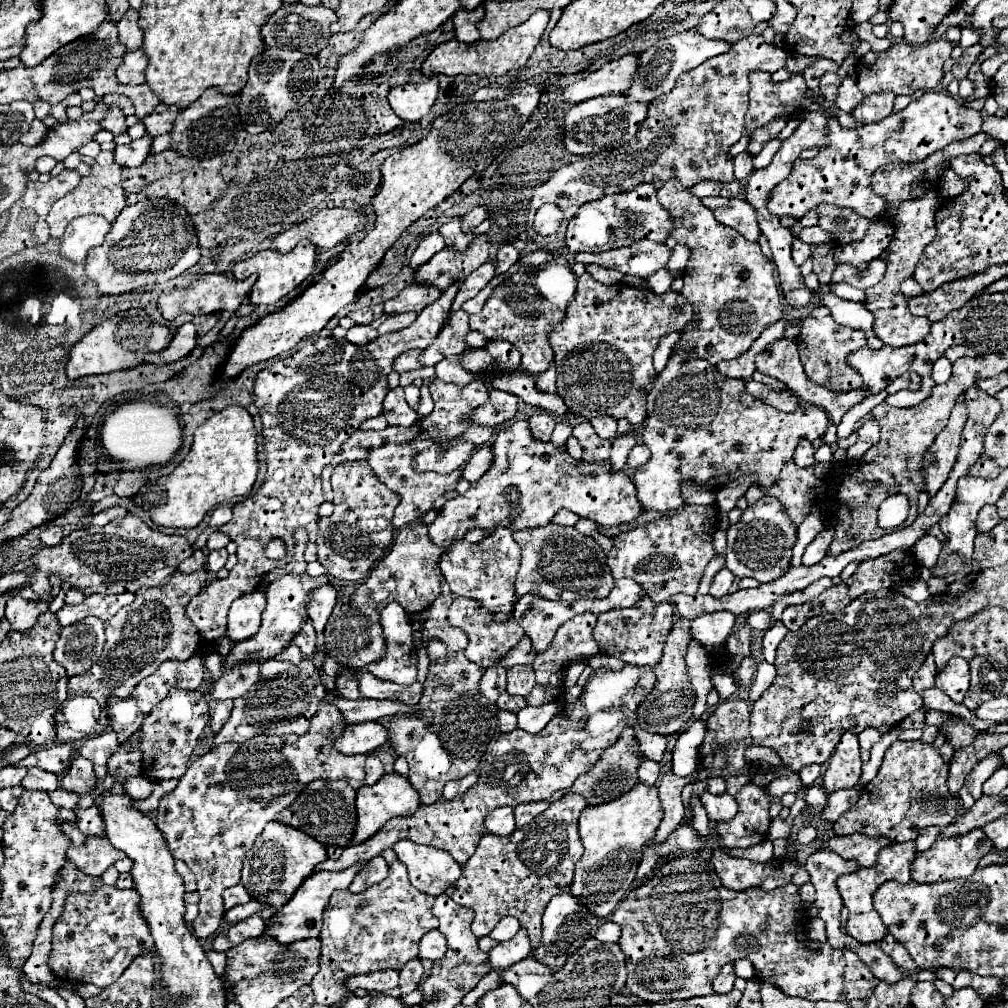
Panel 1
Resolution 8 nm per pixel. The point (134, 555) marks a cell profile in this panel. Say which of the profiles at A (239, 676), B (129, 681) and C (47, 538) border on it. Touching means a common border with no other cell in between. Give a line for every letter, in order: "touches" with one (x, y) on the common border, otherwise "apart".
A: apart
B: touches (156, 586)
C: touches (55, 545)

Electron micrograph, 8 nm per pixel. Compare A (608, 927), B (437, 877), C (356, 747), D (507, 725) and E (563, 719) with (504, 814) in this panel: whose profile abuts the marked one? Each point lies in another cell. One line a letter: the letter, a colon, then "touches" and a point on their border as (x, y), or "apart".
A: apart
B: apart
C: apart
D: apart
E: touches (495, 809)

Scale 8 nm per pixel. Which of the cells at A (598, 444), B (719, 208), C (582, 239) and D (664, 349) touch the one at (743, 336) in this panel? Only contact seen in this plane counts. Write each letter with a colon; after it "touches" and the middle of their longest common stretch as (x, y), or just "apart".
A: apart
B: touches (724, 224)
C: touches (666, 211)
D: touches (676, 342)

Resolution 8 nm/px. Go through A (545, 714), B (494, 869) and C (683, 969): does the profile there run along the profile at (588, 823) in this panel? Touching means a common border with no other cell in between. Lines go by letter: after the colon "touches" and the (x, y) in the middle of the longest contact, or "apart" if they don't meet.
A: apart
B: touches (582, 847)
C: touches (622, 899)

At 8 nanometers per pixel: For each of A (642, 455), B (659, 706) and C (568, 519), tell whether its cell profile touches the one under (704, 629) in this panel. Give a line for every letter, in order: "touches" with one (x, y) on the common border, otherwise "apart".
A: apart
B: touches (689, 629)
C: apart

